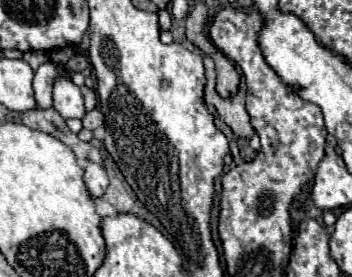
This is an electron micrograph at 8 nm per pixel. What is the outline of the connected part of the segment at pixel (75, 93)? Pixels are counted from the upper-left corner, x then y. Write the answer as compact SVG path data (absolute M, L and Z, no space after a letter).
M56 76L52 88L54 108L62 118L82 118L84 116L84 100L80 88L68 76Z

